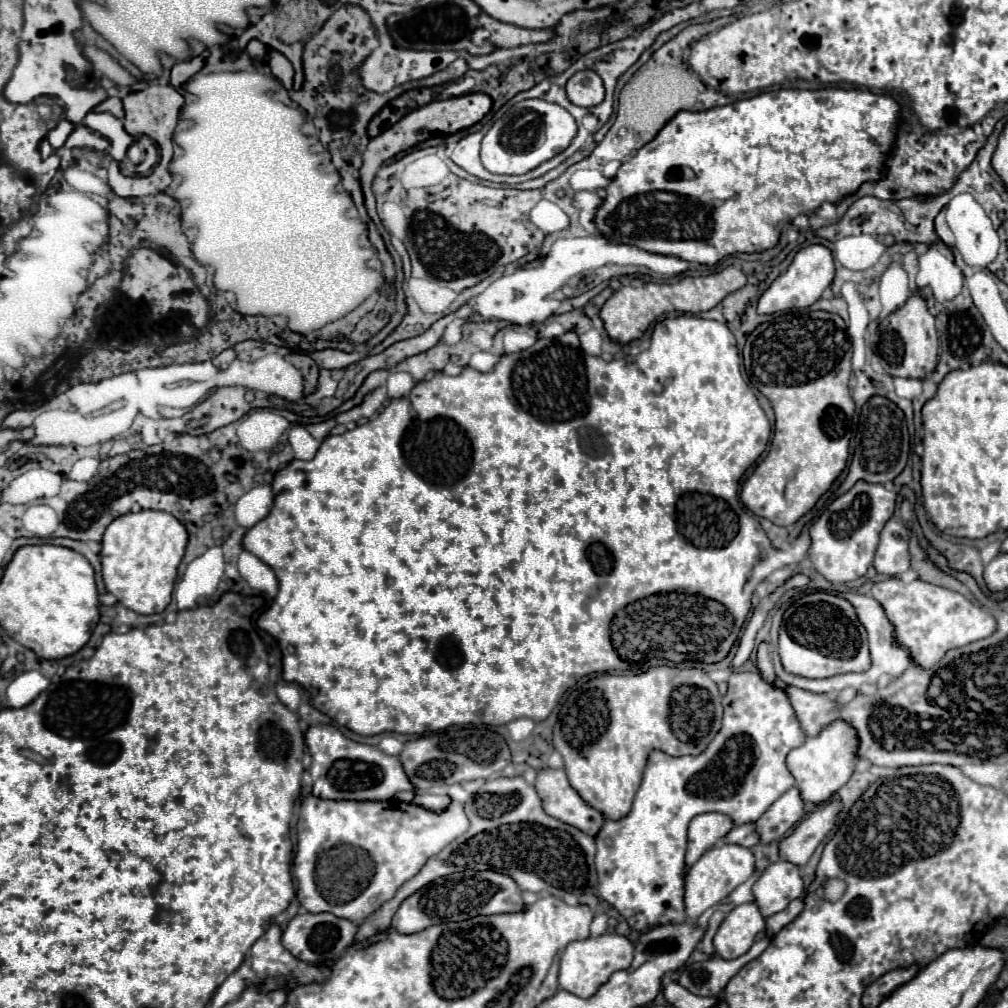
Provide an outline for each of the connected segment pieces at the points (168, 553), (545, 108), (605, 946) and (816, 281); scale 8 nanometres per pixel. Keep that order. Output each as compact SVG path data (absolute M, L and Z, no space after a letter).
M141 510L137 514L131 512L119 516L109 524L101 540L99 556L107 590L119 600L119 604L137 614L163 612L171 602L177 568L183 560L187 544L189 534L185 526L169 512Z
M523 100L491 126L481 142L481 162L493 174L525 174L563 152L575 136L577 122L565 108L547 100Z
M605 933L599 938L587 938L587 940L579 940L579 942L571 942L563 956L561 956L561 964L559 964L559 986L575 996L581 998L589 998L593 996L607 980L613 972L617 970L625 970L629 968L633 960L633 944L625 938L612 933Z
M815 244L801 248L793 260L793 264L783 272L761 296L759 300L759 314L775 314L775 312L785 312L791 308L807 308L815 304L821 294L831 286L835 276L835 266L833 266L833 256L829 248Z

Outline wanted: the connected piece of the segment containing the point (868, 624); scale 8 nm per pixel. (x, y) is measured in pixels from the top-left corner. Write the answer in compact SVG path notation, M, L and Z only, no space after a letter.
M845 592L843 594L847 600L851 600L851 604L855 604L857 616L861 620L861 624L867 628L867 636L869 636L869 648L871 648L871 668L867 672L859 672L859 674L841 674L841 676L833 676L833 678L823 678L823 680L811 680L811 678L803 678L803 676L793 676L793 686L809 690L809 692L835 692L835 690L843 690L847 686L859 688L861 684L875 684L879 680L881 674L891 674L891 676L899 676L909 664L911 664L911 652L895 642L895 628L889 622L889 618L885 616L883 606L873 598L873 596L865 596L865 594L857 594L857 592Z

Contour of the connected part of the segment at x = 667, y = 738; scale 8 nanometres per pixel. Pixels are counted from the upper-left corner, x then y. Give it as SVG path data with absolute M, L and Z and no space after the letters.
M659 666L659 668L651 668L647 670L645 674L635 674L635 676L627 676L627 674L603 674L603 676L597 676L597 678L591 678L575 688L571 688L561 704L561 710L559 710L559 720L553 728L553 746L555 750L563 756L565 760L565 772L567 772L567 778L571 782L571 786L577 790L577 794L595 810L599 810L605 820L621 820L629 814L631 810L631 804L633 804L633 798L635 798L635 792L641 784L641 778L643 778L643 770L647 766L647 758L653 750L663 750L665 754L669 756L685 756L685 754L691 754L691 756L699 756L709 744L711 740L717 736L717 732L721 730L721 722L723 722L723 706L721 706L721 692L717 688L717 684L701 670L697 668L691 668L691 670L677 670L677 668L669 668L669 666Z

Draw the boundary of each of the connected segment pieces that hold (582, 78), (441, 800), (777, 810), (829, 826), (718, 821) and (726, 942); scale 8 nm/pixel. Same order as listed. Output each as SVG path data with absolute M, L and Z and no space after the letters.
M583 70L573 74L567 82L567 98L575 106L583 106L583 108L601 104L605 98L605 86L601 76L593 70Z
M415 794L415 800L413 804L425 808L425 810L431 810L431 812L443 812L449 808L451 804L451 798L447 794Z
M797 788L787 790L779 800L771 804L771 808L755 822L757 832L761 834L761 842L769 844L779 840L787 830L791 830L805 816L805 802Z
M831 800L817 812L813 812L807 820L803 820L797 830L781 842L781 852L787 856L789 862L803 866L809 862L815 848L829 836L835 828L837 818L843 810L841 800Z
M699 814L689 824L689 848L687 848L687 868L695 864L709 848L723 840L735 828L733 818L727 814Z
M757 904L737 906L719 926L715 934L715 952L725 958L743 956L755 942L755 936L765 930L765 916L757 908Z

